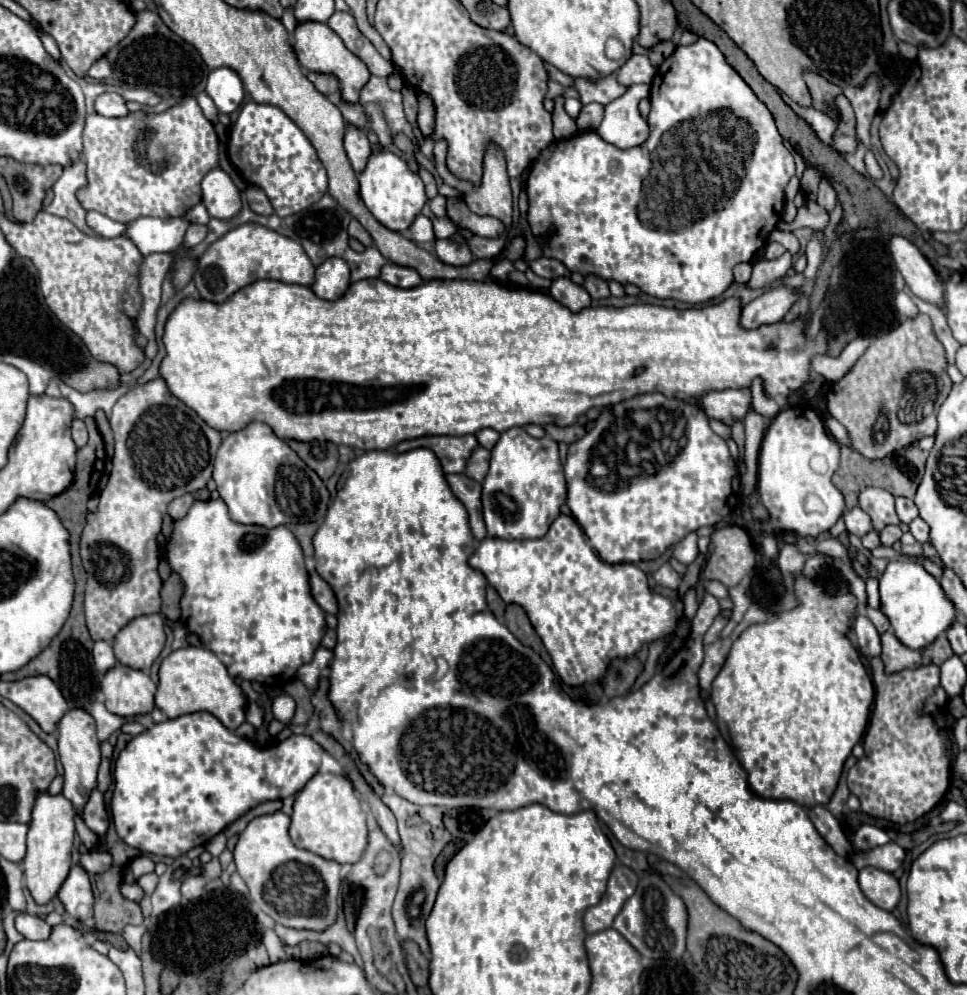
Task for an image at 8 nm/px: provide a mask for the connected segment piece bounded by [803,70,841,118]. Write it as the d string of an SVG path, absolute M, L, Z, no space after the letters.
M805 70L803 74L805 74L805 82L807 82L807 86L809 86L809 92L811 92L811 96L813 96L813 106L815 106L817 110L827 112L831 118L835 118L837 114L835 114L835 110L833 110L833 108L835 108L833 98L835 98L837 94L841 94L841 88L835 86L835 84L831 84L831 82L827 82L823 76L819 76L819 74L811 72L811 70Z

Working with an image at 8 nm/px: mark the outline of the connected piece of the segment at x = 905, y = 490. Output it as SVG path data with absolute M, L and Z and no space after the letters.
M911 444L911 446L901 448L901 450L895 450L893 454L885 456L883 460L877 460L877 462L869 462L869 460L865 460L861 454L853 452L853 458L841 458L841 466L839 466L837 474L833 476L833 482L835 482L835 486L841 490L841 494L845 496L847 508L857 506L857 496L859 496L859 492L861 492L863 488L867 488L867 486L885 488L885 490L889 490L893 496L913 498L915 492L917 492L917 486L919 486L919 482L921 482L921 478L923 478L925 460L927 460L927 454L925 454L917 444Z

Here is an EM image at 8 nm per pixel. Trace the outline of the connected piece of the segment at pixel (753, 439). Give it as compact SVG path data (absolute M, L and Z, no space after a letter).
M751 406L743 418L743 426L745 426L745 462L747 462L747 474L743 476L743 492L745 496L751 496L757 478L757 454L765 434L765 418L757 414Z

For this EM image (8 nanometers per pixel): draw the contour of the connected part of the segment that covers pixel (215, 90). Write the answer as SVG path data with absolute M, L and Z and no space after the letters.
M229 68L211 70L209 80L207 80L207 94L211 96L211 100L215 102L221 114L235 112L241 106L243 96L245 96L241 78Z

